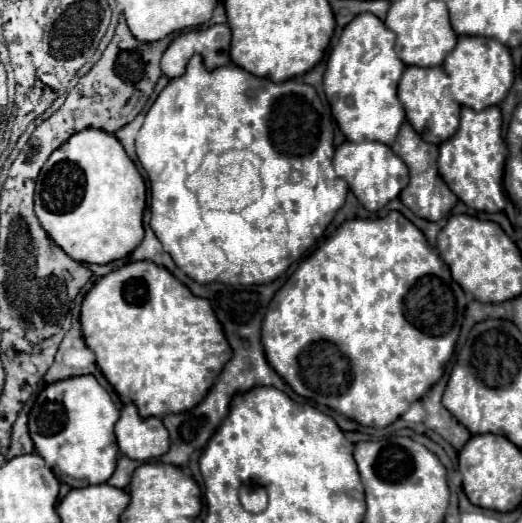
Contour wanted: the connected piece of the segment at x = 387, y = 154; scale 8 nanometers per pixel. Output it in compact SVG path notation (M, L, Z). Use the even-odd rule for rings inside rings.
M345 141L335 149L333 167L335 173L349 183L351 191L367 211L383 209L391 199L399 197L401 189L409 183L409 169L405 167L405 163L397 155L393 155L393 149L389 145L377 141Z

